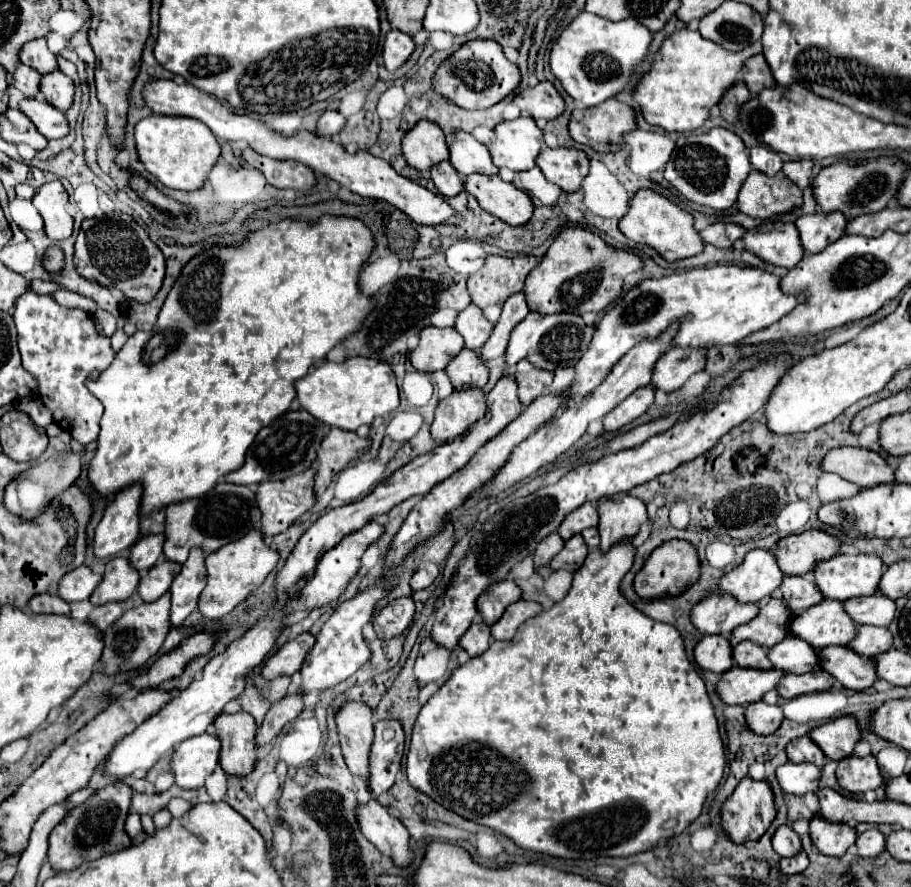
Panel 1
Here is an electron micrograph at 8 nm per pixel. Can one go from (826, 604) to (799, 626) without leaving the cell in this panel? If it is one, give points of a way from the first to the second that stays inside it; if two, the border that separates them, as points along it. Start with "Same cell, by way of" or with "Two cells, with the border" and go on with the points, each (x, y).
Same cell, by way of (813, 617)

